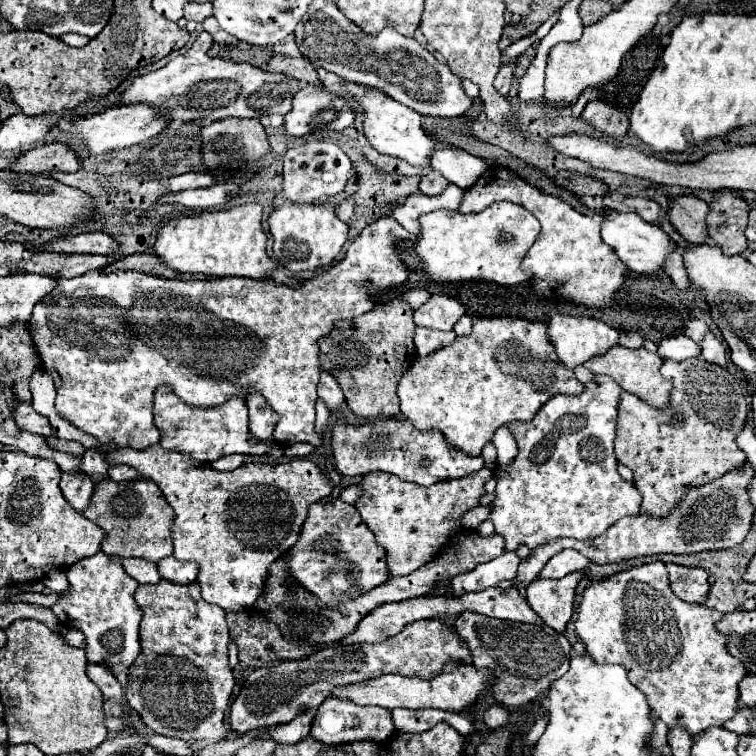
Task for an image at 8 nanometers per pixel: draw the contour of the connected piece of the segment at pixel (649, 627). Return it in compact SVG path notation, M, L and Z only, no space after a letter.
M661 561L623 569L609 575L607 579L589 583L577 609L575 631L577 637L585 643L587 653L597 663L623 665L629 673L629 681L645 693L651 709L667 727L681 725L689 731L689 735L697 735L707 727L723 725L735 715L735 707L739 703L739 683L747 669L739 659L727 653L727 639L715 629L721 613L705 605L691 605L677 599L669 591L667 569Z

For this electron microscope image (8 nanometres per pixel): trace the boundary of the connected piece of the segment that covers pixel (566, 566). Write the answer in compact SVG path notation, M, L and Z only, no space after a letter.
M563 549L547 561L547 567L541 571L541 577L543 579L561 579L569 573L585 571L589 563L591 561L585 555L577 553L575 549Z

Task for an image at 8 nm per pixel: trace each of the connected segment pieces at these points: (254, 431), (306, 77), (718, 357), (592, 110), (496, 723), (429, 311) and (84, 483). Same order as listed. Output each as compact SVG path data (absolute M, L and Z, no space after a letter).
M249 391L247 407L249 407L249 429L251 429L251 435L255 439L259 439L259 441L271 439L271 435L275 431L275 425L279 421L279 415L271 411L271 407L265 401L265 397L259 395L257 391Z
M273 55L267 61L267 69L269 71L281 71L285 75L293 75L295 79L299 79L301 83L309 83L309 85L317 85L319 77L315 67L311 65L309 59L305 57L287 57L287 55Z
M707 333L703 337L703 341L701 341L701 357L707 359L709 363L727 367L727 351L725 351L725 345L713 333Z
M593 99L585 105L581 117L595 127L597 131L601 131L603 135L609 137L623 137L629 131L629 115L625 109L609 105L601 99Z
M491 705L491 707L485 711L485 715L483 715L483 721L485 721L485 725L487 725L487 727L491 727L491 729L497 729L497 727L505 725L507 717L509 717L507 709L503 709L501 705Z
M433 293L429 301L415 311L415 323L429 329L451 331L461 315L465 315L465 309L457 299L445 293Z
M61 473L61 491L77 511L83 511L93 495L93 481L85 473Z

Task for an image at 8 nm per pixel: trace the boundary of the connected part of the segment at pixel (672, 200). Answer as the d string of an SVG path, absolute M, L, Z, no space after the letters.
M691 193L669 195L667 217L673 223L673 227L681 233L681 237L691 243L707 241L707 213L709 205Z

